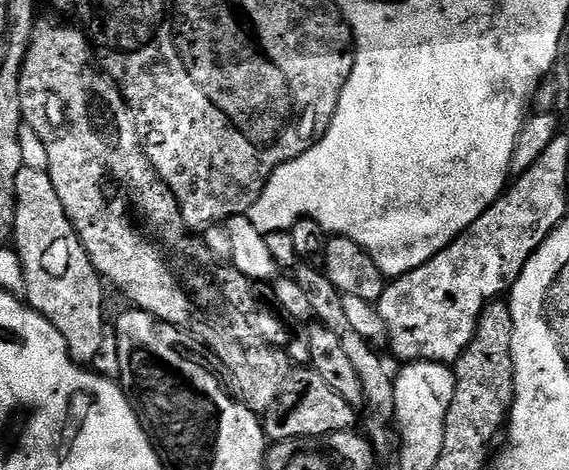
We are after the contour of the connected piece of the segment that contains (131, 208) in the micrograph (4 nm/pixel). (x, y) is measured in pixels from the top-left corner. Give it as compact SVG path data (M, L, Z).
M37 19L36 29L32 31L32 41L28 44L28 53L24 59L24 65L20 68L20 115L23 123L28 124L30 130L34 130L34 134L38 134L42 146L46 146L46 158L48 159L46 171L54 182L54 190L58 190L58 202L62 202L62 210L66 210L66 214L70 218L90 262L95 266L97 274L111 287L113 284L132 303L129 305L133 309L149 312L157 320L173 324L175 328L187 332L192 339L197 340L198 343L207 348L209 353L218 361L221 369L230 377L231 383L238 393L240 403L245 404L251 412L257 414L267 412L278 398L284 385L286 352L283 347L275 348L271 338L256 325L256 296L252 293L253 281L249 280L247 276L243 276L231 263L217 258L204 245L204 241L199 235L191 236L188 233L189 221L180 213L180 207L174 194L166 186L166 182L162 182L162 178L156 173L156 167L150 163L140 147L134 114L129 111L119 88L94 63L94 53L89 45L88 37L81 29L79 32L78 29L71 28L68 24L59 24L56 20Z

